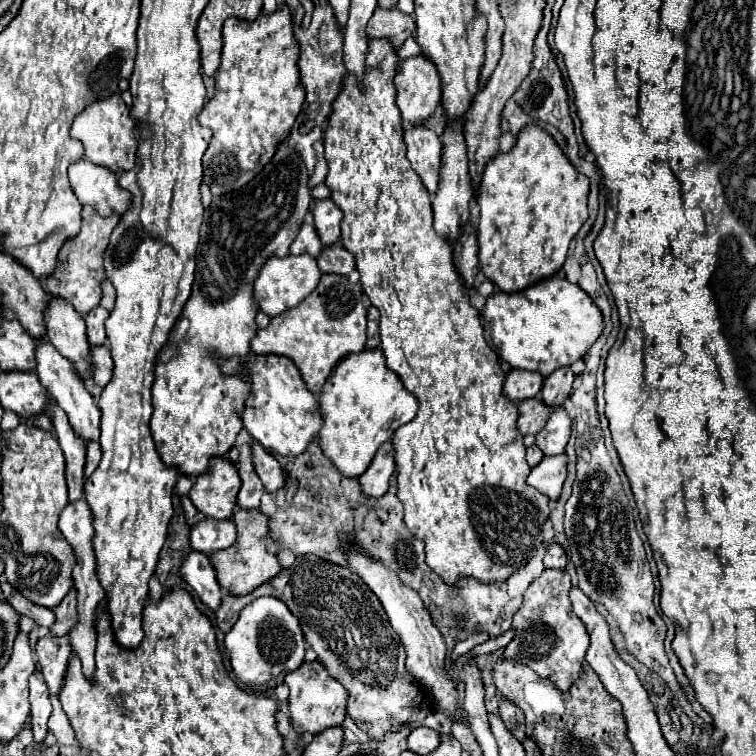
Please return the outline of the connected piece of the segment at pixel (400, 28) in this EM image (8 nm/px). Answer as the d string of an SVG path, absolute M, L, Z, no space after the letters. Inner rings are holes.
M398 7L392 9L376 9L372 19L368 21L368 37L390 37L394 45L402 45L416 29L416 21L412 15L402 13Z

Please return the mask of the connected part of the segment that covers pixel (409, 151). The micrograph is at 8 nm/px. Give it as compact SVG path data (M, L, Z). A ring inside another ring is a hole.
M404 127L406 157L412 169L420 175L430 197L436 195L436 185L440 183L440 153L442 141L438 135L426 127Z

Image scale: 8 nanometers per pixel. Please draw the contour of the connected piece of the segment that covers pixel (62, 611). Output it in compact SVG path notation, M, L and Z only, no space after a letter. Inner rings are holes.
M72 587L70 593L64 597L64 601L54 609L56 623L52 625L54 635L66 635L72 625L76 625L76 589Z

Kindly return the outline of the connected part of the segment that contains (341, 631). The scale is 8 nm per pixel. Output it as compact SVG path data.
M302 555L296 557L294 565L284 569L284 575L278 575L278 579L282 585L278 583L276 587L276 581L266 581L244 597L224 591L222 605L216 611L218 627L228 633L244 605L262 595L280 597L300 619L304 639L316 651L318 661L348 689L348 713L362 731L372 739L382 739L388 731L404 723L424 721L432 711L432 703L422 697L418 689L420 683L408 673L404 665L404 645L388 623L388 615L378 597L360 581L358 573L314 555Z

